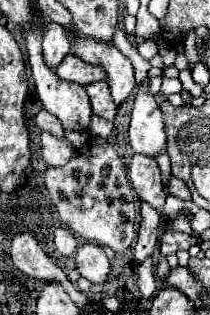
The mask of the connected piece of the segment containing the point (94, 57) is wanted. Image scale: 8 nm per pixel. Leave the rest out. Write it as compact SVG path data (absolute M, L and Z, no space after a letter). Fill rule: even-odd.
M75 29L67 31L71 51L91 65L103 65L107 69L111 95L117 105L121 105L135 87L131 61L111 43L95 43L95 39L83 39Z

